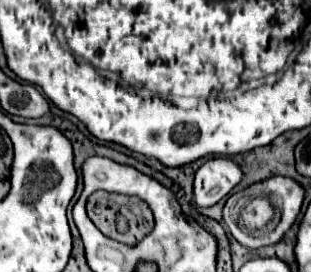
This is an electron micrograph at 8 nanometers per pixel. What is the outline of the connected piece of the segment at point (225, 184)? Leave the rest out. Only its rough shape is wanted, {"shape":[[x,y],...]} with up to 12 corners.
{"shape":[[208,158],[194,176],[196,206],[220,202],[242,180],[232,158]]}

